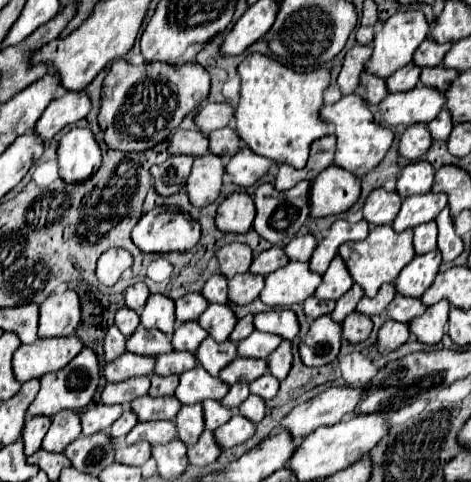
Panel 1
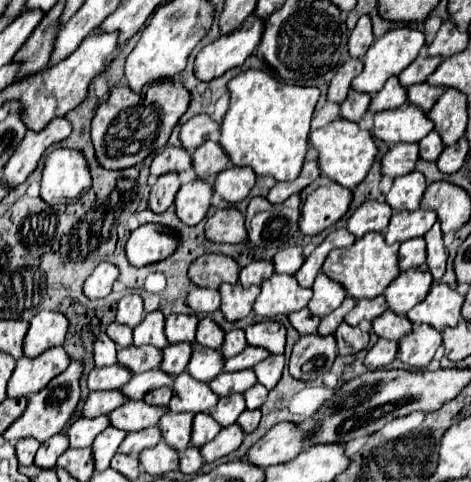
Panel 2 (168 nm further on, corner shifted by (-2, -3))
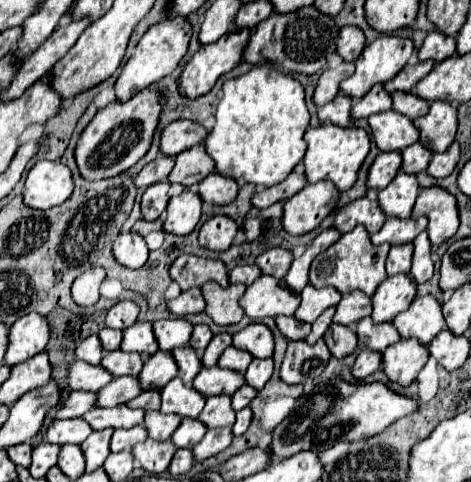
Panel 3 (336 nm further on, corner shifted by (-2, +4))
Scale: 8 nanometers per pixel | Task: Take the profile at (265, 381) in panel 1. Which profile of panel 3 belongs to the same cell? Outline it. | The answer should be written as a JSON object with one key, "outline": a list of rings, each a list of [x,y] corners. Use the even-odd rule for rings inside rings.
{"outline":[[[241,385],[241,387],[237,389],[237,393],[233,395],[231,407],[233,407],[235,411],[243,409],[243,407],[247,407],[247,405],[253,401],[253,397],[255,397],[255,395],[257,395],[257,391],[253,391],[249,385]]]}

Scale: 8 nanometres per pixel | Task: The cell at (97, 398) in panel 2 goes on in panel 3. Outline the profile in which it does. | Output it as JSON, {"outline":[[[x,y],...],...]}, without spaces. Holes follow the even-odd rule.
{"outline":[[[71,391],[69,397],[59,405],[53,419],[71,419],[71,417],[83,417],[91,407],[95,405],[95,393],[87,391]]]}

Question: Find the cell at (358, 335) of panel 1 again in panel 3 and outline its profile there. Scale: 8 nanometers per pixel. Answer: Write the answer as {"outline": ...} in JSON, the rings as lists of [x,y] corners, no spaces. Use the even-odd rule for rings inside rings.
{"outline":[[[333,323],[325,333],[325,343],[327,343],[331,355],[341,359],[341,357],[347,357],[355,351],[357,337],[349,327],[341,327],[341,325]]]}

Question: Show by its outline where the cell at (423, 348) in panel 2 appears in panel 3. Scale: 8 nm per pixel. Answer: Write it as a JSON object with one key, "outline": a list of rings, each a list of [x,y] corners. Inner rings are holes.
{"outline":[[[399,341],[381,353],[383,373],[391,383],[399,383],[401,387],[409,387],[425,363],[427,347],[415,345],[415,341]]]}

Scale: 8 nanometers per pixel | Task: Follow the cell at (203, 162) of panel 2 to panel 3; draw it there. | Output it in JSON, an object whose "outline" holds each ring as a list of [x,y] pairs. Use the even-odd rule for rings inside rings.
{"outline":[[[195,145],[175,157],[175,167],[169,173],[167,181],[191,187],[203,181],[213,171],[215,165],[211,165],[211,159],[207,157],[207,153],[203,153],[203,145]]]}

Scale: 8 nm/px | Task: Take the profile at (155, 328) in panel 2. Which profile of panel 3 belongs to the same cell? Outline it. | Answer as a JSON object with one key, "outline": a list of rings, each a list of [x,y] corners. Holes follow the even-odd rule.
{"outline":[[[135,323],[133,327],[125,329],[121,351],[153,355],[157,351],[157,345],[155,345],[155,335],[151,333],[151,323]]]}

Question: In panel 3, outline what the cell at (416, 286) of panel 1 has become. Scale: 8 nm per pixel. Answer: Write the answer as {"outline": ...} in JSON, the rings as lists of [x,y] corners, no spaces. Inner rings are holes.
{"outline":[[[405,273],[387,277],[379,285],[379,289],[371,295],[371,303],[373,303],[371,319],[375,321],[375,325],[393,321],[395,315],[405,311],[415,299],[415,291],[417,291],[415,281],[411,281],[411,277]]]}

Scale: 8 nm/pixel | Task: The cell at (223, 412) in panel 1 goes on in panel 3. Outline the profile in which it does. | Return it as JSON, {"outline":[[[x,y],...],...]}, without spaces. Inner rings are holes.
{"outline":[[[183,419],[181,425],[177,427],[177,431],[173,433],[171,441],[173,441],[175,447],[191,449],[193,445],[197,445],[203,439],[205,433],[207,433],[207,429],[203,429],[201,421],[197,421],[197,419],[195,421],[187,421],[187,419]]]}

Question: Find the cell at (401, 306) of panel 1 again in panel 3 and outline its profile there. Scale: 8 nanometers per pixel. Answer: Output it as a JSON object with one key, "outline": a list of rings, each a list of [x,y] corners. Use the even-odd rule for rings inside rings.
{"outline":[[[371,317],[359,321],[355,327],[355,333],[359,337],[361,349],[369,349],[369,351],[377,351],[377,353],[381,353],[383,349],[387,349],[389,345],[399,341],[399,333],[395,333],[395,327],[391,323],[373,325]]]}

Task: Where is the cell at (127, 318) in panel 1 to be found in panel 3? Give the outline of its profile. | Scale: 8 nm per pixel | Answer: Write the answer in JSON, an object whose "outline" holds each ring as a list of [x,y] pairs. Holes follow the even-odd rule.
{"outline":[[[101,329],[99,331],[99,341],[103,345],[103,351],[115,351],[119,349],[119,341],[123,339],[123,333],[119,329]]]}

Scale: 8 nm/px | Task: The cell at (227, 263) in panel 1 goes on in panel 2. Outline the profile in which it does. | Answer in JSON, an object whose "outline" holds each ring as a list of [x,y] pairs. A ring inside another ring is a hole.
{"outline":[[[203,254],[189,266],[189,278],[195,286],[219,288],[223,282],[239,282],[239,264],[225,254]]]}

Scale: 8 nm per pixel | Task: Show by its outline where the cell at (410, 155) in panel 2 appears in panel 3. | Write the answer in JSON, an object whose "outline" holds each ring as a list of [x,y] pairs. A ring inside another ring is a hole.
{"outline":[[[379,153],[367,175],[367,189],[381,191],[399,173],[401,153]]]}

